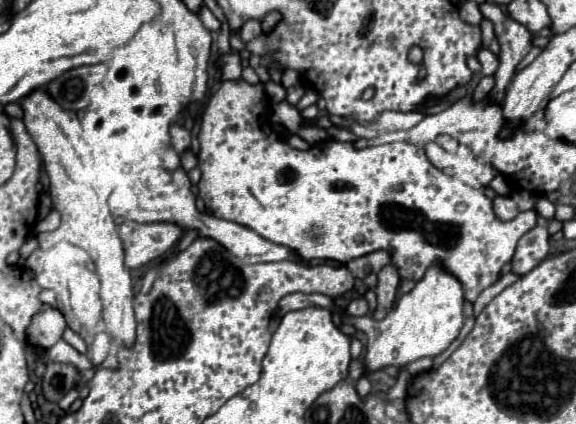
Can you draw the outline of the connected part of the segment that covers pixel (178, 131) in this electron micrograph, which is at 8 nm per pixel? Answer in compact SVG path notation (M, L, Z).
M171 126L171 146L183 154L185 150L189 150L189 144L191 144L191 136L189 132L183 128L183 126Z

